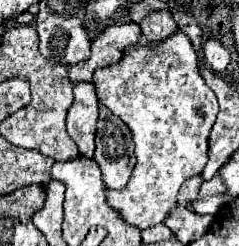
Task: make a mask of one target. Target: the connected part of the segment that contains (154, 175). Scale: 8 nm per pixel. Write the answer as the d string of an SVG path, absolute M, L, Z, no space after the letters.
M174 33L170 39L160 41L156 45L140 45L124 53L122 61L110 67L102 67L94 73L94 87L102 105L106 105L114 115L118 115L132 131L132 139L136 145L136 167L128 185L122 191L106 191L108 203L122 215L124 221L148 229L166 219L170 209L178 203L180 185L192 177L200 175L204 163L208 163L208 135L212 131L212 123L218 115L216 95L204 83L204 77L198 69L198 55L184 33Z

